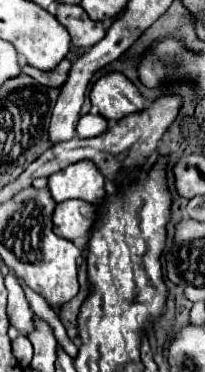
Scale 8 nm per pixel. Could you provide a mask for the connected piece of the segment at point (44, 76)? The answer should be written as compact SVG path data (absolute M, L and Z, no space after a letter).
M64 59L54 71L40 71L40 69L34 69L34 67L24 67L22 69L26 75L34 77L38 83L46 85L46 87L54 87L54 89L60 89L64 83L66 83L66 77L70 73L70 61Z

